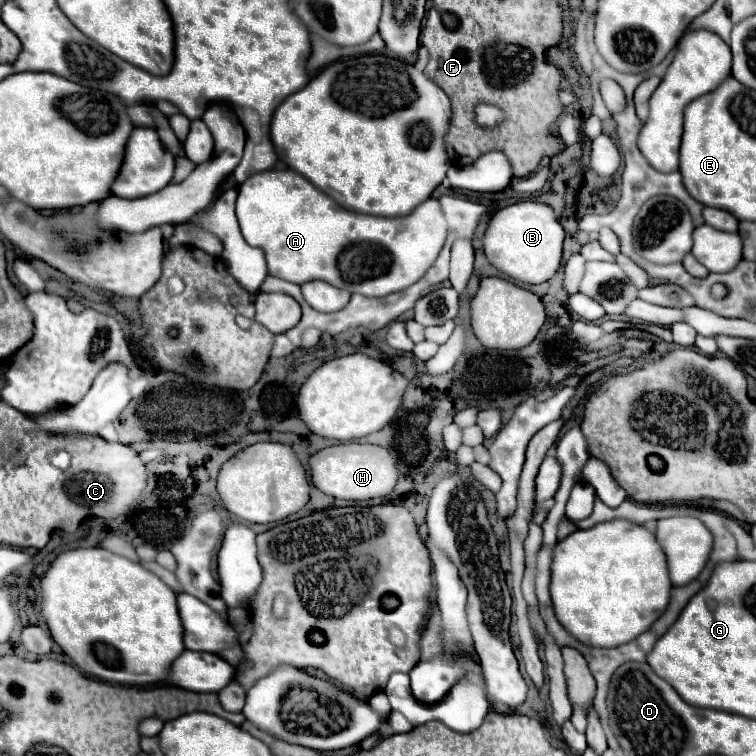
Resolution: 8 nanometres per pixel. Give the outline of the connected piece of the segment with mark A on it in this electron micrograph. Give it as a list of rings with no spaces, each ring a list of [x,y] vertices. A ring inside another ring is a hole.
[[[292,169],[256,173],[238,191],[236,215],[244,239],[252,247],[264,249],[270,275],[296,285],[322,279],[350,293],[384,297],[420,281],[448,235],[438,199],[424,201],[406,217],[360,215],[342,209]]]

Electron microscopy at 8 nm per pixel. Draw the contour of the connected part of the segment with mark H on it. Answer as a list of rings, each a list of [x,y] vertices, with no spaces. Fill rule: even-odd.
[[[340,443],[326,447],[310,457],[310,473],[314,487],[318,487],[322,493],[350,501],[386,497],[392,493],[398,481],[396,455],[386,447],[370,443]]]

